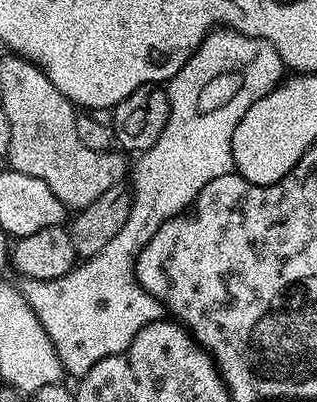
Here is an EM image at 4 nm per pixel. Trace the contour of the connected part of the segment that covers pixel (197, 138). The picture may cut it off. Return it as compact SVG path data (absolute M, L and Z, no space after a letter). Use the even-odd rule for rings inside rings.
M216 29L210 31L205 38L203 44L191 54L189 61L185 61L185 65L181 65L179 72L171 78L166 84L167 96L169 97L169 121L165 121L165 129L161 129L161 137L157 137L157 141L148 151L142 152L138 156L139 164L134 164L133 170L129 175L129 186L131 189L131 208L129 209L129 217L125 217L125 225L121 225L117 237L113 237L113 241L107 242L102 248L101 253L97 253L93 257L83 259L78 265L71 268L68 275L62 275L56 279L23 279L21 283L21 292L25 301L32 307L33 313L40 319L41 325L44 326L45 333L49 335L49 340L55 346L57 357L60 358L61 365L64 367L68 376L82 377L89 373L89 369L93 369L93 365L97 365L97 361L101 361L110 355L116 355L127 349L127 346L133 341L133 337L137 333L141 333L141 329L145 329L145 325L156 323L157 320L164 318L165 308L162 303L158 303L156 299L144 289L137 281L135 276L135 258L138 257L139 251L153 237L153 233L157 233L157 229L161 229L161 225L165 225L165 221L174 219L175 216L184 214L194 204L196 197L201 193L201 189L205 189L205 185L209 185L209 181L213 181L217 177L225 177L235 171L235 163L233 157L233 133L237 130L238 122L245 115L255 101L260 101L266 94L270 93L277 87L285 75L285 64L283 59L277 53L277 49L273 49L273 45L269 45L269 41L258 39L257 37L249 37L243 35L240 31L232 31L230 29Z

